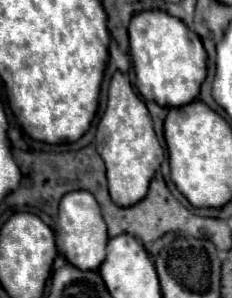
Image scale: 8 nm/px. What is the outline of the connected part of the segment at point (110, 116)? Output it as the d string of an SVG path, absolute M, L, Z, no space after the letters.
M116 71L110 81L108 107L96 131L96 151L106 163L108 189L112 201L120 207L130 207L140 199L144 199L154 173L158 171L164 159L164 151L156 139L152 117L144 101L134 93L128 75L122 71Z

